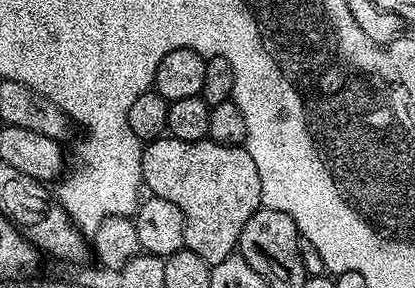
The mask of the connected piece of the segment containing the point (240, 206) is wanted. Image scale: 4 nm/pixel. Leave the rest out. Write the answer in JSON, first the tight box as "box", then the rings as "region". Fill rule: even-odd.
{"box":[141,137,263,265],"region":[[[172,137],[146,142],[141,149],[141,181],[150,196],[158,195],[163,197],[163,201],[171,201],[171,205],[179,205],[185,222],[185,247],[210,265],[223,261],[238,250],[243,225],[247,225],[247,221],[251,221],[251,217],[263,206],[259,169],[255,169],[251,153],[244,146],[219,145],[210,138],[194,143]]]}

